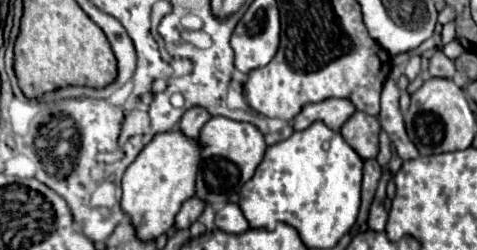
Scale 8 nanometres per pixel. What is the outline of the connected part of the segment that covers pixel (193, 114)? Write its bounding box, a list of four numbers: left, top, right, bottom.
[179,107,211,139]

